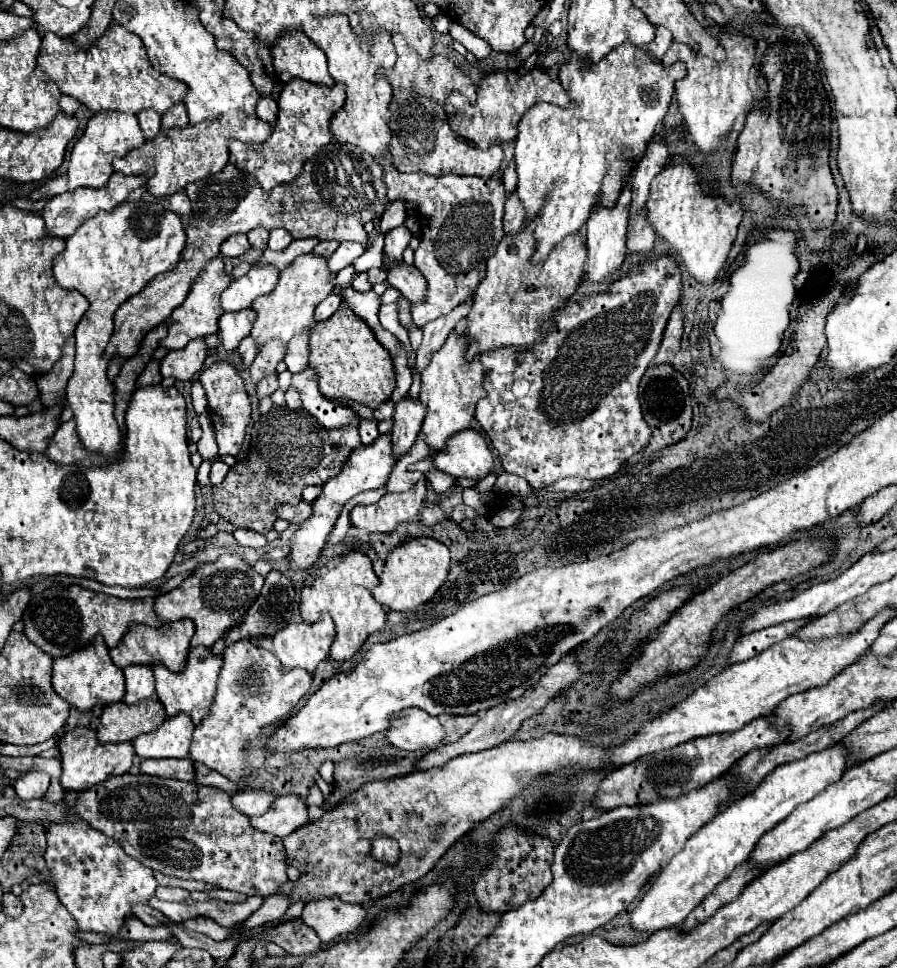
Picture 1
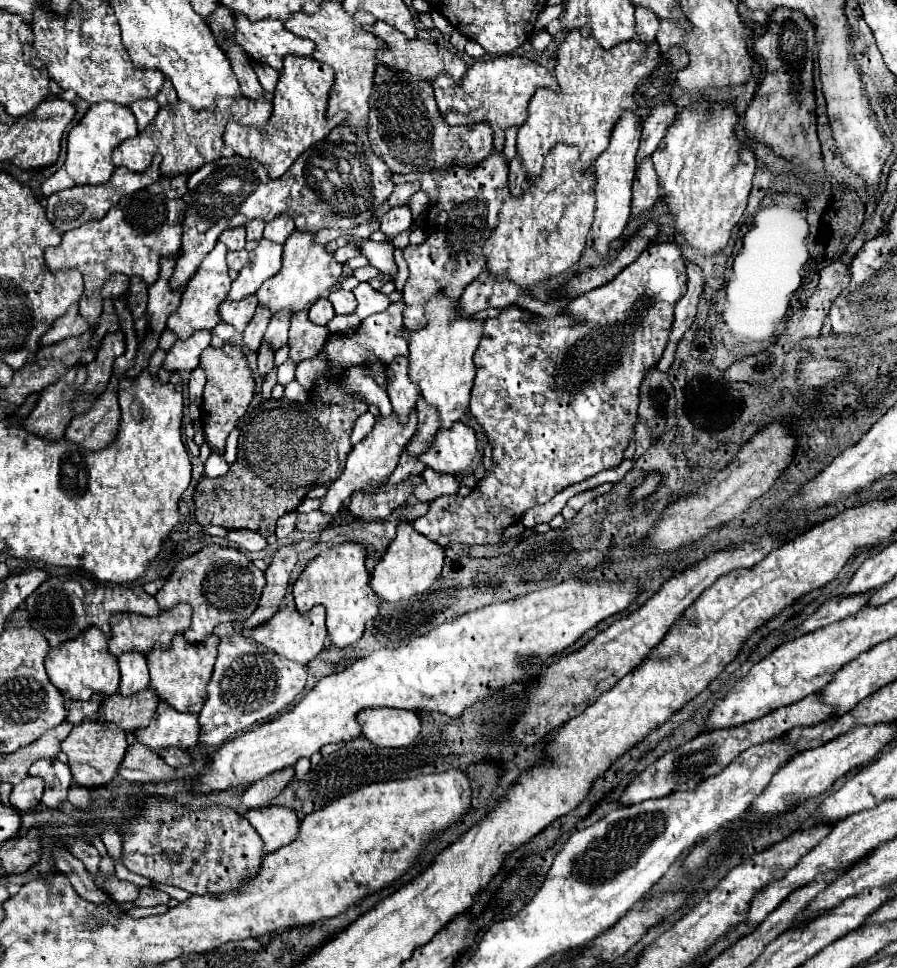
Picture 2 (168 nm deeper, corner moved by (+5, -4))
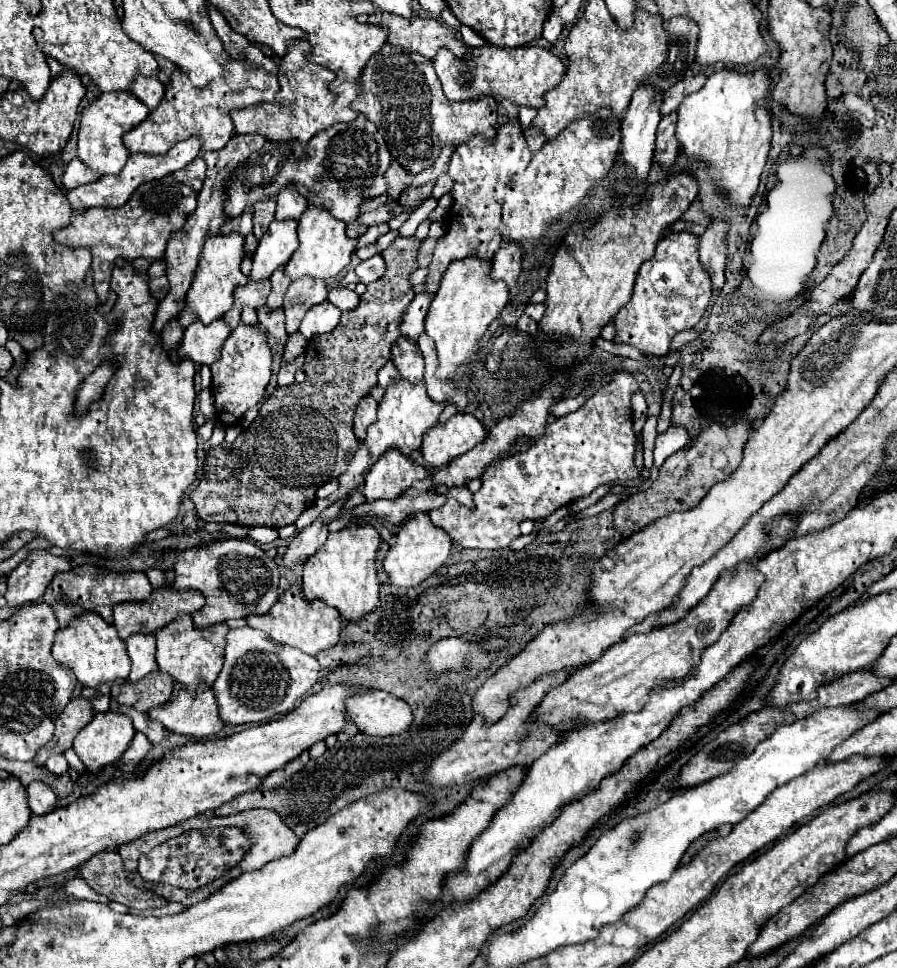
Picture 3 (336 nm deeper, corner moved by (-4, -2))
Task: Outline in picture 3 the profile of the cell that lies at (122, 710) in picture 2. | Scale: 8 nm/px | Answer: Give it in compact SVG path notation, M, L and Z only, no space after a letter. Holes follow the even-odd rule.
M155 670L151 672L151 676L145 676L139 682L125 682L119 690L117 702L121 706L131 706L137 712L147 714L151 708L157 708L161 704L165 704L171 698L173 692L173 680Z

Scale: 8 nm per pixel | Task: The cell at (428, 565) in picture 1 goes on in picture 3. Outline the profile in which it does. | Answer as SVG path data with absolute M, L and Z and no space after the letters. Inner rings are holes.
M419 512L401 524L397 532L397 540L383 560L383 568L393 586L415 588L423 580L433 576L445 564L449 554L451 554L451 538L447 536L447 532L433 526L427 512Z

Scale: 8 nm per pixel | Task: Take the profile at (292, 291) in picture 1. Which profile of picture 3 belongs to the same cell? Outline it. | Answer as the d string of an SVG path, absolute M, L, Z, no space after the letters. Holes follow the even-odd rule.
M309 204L307 212L303 212L301 220L299 220L299 248L295 250L291 262L287 262L285 266L285 276L291 278L291 282L303 278L303 276L311 276L315 280L329 280L329 278L337 278L343 268L349 264L351 254L355 250L355 240L347 238L345 234L345 222L335 220L329 212Z

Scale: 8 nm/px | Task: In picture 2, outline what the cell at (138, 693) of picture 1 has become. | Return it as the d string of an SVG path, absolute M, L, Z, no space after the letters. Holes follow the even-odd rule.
M122 654L118 658L120 664L120 694L132 696L138 690L144 690L148 686L148 666L144 654Z

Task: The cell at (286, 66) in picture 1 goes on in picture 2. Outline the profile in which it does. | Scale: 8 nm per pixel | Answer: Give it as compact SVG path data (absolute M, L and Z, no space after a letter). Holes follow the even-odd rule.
M234 14L234 26L236 34L234 40L238 46L246 50L254 60L264 62L272 66L274 70L282 70L282 60L286 54L296 56L312 56L314 42L308 38L298 38L296 34L288 32L282 22L278 20L258 20L248 22L248 18L242 18L242 14Z

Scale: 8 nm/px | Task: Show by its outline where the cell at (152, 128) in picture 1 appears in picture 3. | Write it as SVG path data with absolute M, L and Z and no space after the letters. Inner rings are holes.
M137 76L135 82L131 84L131 92L149 108L155 110L159 106L159 102L165 96L165 86L157 80L157 78L145 78L145 76Z

